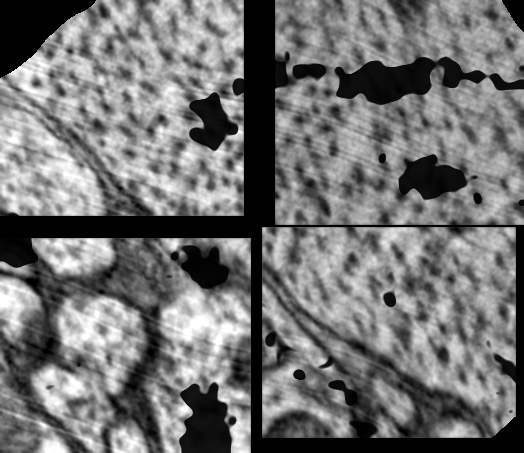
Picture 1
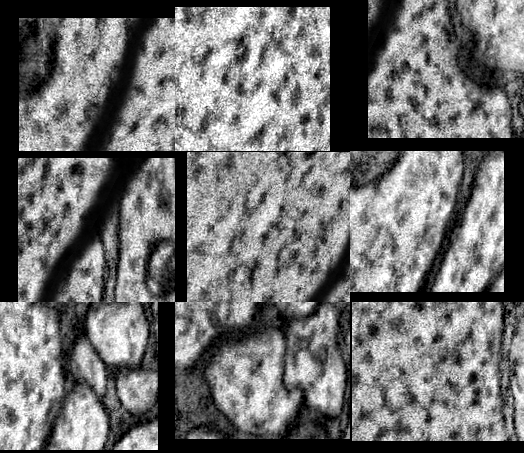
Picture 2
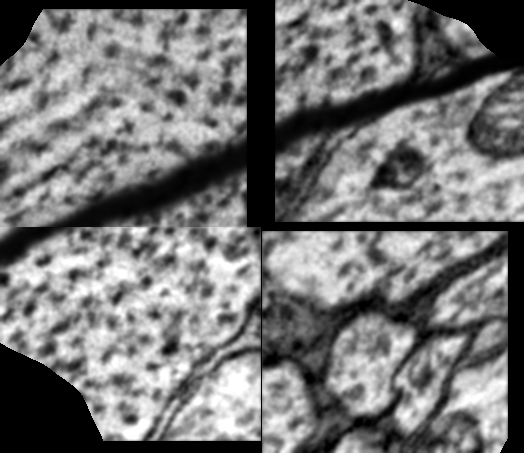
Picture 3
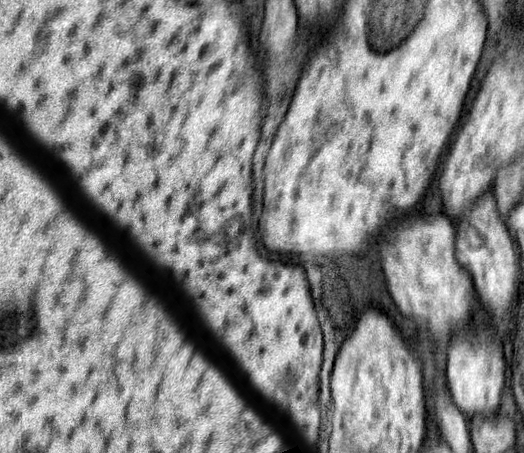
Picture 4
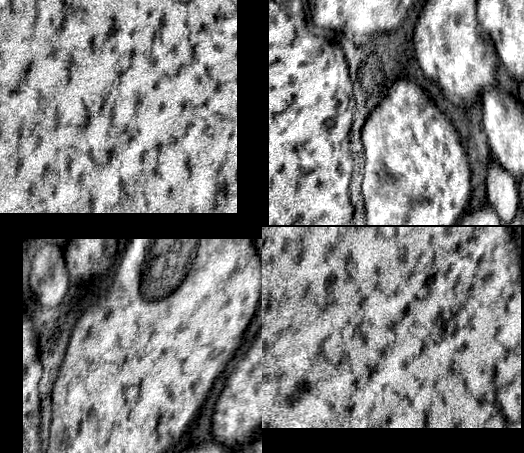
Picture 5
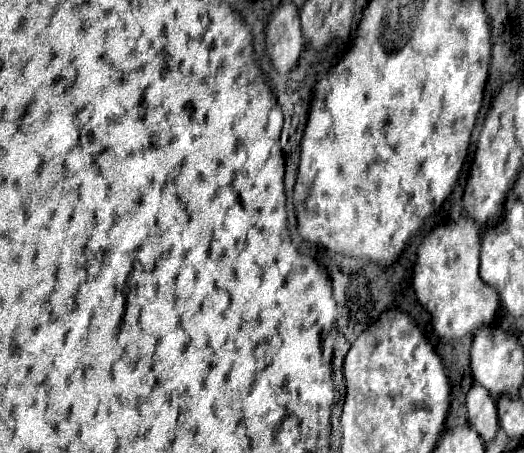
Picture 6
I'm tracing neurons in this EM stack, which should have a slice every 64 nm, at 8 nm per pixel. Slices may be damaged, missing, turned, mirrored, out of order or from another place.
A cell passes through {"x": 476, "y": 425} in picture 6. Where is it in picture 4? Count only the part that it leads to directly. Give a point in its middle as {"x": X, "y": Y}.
{"x": 452, "y": 426}

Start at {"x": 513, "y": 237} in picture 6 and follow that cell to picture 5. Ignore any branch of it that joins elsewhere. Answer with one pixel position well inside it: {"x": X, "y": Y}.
{"x": 505, "y": 13}

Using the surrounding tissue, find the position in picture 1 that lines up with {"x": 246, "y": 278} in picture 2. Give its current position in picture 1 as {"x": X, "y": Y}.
{"x": 404, "y": 51}

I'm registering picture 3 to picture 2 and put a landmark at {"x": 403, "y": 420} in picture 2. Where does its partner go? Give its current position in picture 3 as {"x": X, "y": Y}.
{"x": 91, "y": 329}

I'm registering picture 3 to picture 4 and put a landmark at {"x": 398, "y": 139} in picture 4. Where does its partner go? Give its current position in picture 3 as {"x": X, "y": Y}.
{"x": 425, "y": 235}

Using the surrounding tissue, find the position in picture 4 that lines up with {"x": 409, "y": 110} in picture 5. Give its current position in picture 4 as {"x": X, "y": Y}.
{"x": 379, "y": 349}

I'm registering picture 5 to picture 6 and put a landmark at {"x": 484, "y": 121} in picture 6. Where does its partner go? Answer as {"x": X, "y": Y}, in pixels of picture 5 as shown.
{"x": 246, "y": 358}

